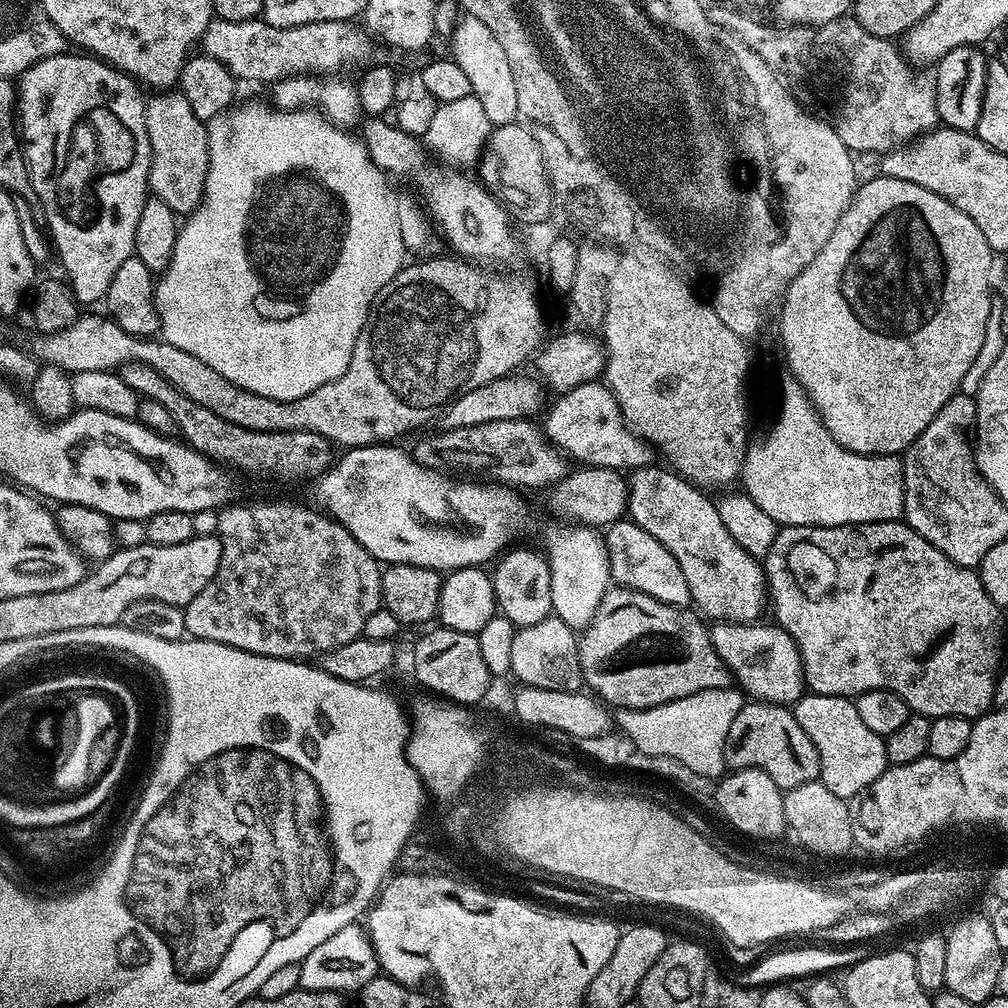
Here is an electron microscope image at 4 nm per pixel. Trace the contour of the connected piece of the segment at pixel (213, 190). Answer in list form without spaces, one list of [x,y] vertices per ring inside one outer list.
[[[268,102],[233,107],[208,124],[210,162],[204,179],[204,195],[185,219],[188,221],[179,225],[168,269],[154,284],[156,312],[160,315],[159,331],[163,339],[178,346],[178,350],[186,350],[186,354],[194,354],[194,358],[202,358],[202,362],[206,362],[206,366],[214,366],[222,378],[230,378],[230,382],[266,398],[297,400],[318,390],[326,382],[337,380],[348,369],[358,334],[368,320],[372,304],[406,264],[406,249],[398,226],[398,195],[388,185],[389,177],[369,158],[363,139],[352,134],[331,124],[315,110],[285,110]]]

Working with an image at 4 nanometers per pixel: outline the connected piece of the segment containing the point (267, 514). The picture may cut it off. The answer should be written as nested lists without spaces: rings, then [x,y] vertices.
[[[256,500],[253,504],[229,503],[219,509],[220,521],[215,531],[222,542],[222,558],[214,578],[206,582],[206,586],[188,604],[183,605],[185,618],[185,633],[193,640],[209,640],[225,644],[231,648],[241,648],[259,656],[279,656],[281,658],[320,658],[324,653],[334,650],[338,646],[346,646],[346,642],[361,639],[366,626],[366,618],[382,607],[380,599],[381,565],[372,557],[363,546],[331,516],[317,510],[315,507],[307,508],[304,504],[295,504],[292,500]]]

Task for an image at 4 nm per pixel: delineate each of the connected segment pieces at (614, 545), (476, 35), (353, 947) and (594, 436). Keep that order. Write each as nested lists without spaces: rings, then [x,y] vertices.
[[[631,518],[615,520],[603,529],[602,535],[608,555],[608,575],[613,585],[641,592],[663,604],[684,606],[689,603],[682,566],[674,562],[674,554],[670,554],[670,550],[666,550],[658,538],[642,530],[642,526],[638,526]]]
[[[469,15],[460,18],[450,35],[452,42],[452,52],[450,59],[466,74],[466,79],[470,81],[472,95],[482,102],[482,107],[486,109],[486,118],[494,126],[509,124],[517,119],[517,91],[514,88],[514,75],[510,70],[509,61],[500,43],[491,34],[489,27]]]
[[[354,923],[350,926],[342,926],[342,930],[338,930],[338,934],[332,935],[331,938],[326,938],[326,942],[322,942],[322,946],[314,946],[314,950],[310,950],[310,954],[306,954],[306,958],[300,961],[298,971],[300,971],[299,987],[303,991],[348,994],[351,988],[359,990],[366,982],[375,978],[381,971],[381,966],[367,931],[359,923]]]
[[[593,382],[574,386],[574,390],[559,393],[555,399],[552,409],[550,404],[543,413],[542,427],[545,436],[569,461],[589,468],[617,470],[647,468],[653,463],[653,449],[625,424],[620,407],[607,384]]]

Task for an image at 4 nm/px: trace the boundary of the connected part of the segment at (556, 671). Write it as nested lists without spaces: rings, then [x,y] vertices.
[[[550,615],[532,626],[517,628],[510,653],[511,675],[520,679],[521,685],[538,686],[542,690],[579,692],[582,688],[577,633],[562,618]]]

